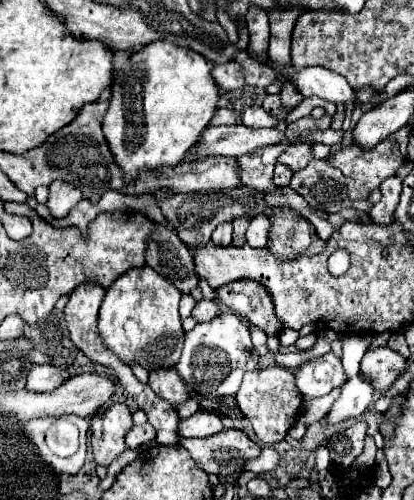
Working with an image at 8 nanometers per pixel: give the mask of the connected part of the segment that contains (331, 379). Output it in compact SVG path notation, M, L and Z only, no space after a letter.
M325 353L323 357L315 357L303 363L295 371L295 385L303 393L305 399L327 395L337 389L345 381L345 373L339 367L341 359L333 353Z

